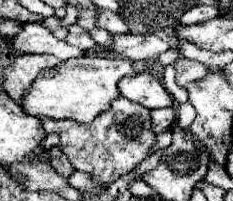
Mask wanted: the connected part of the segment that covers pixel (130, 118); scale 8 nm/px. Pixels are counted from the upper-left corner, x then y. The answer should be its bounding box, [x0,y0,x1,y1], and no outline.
[41,96,155,184]

